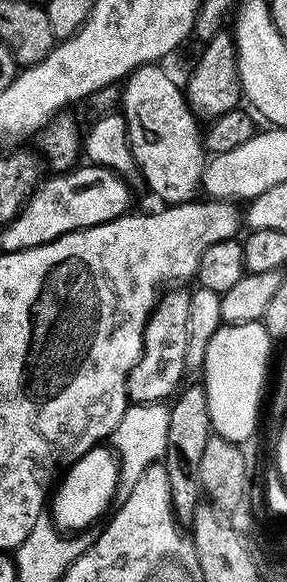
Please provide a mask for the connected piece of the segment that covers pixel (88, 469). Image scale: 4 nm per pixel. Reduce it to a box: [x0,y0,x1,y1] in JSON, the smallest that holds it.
[50,444,120,532]

